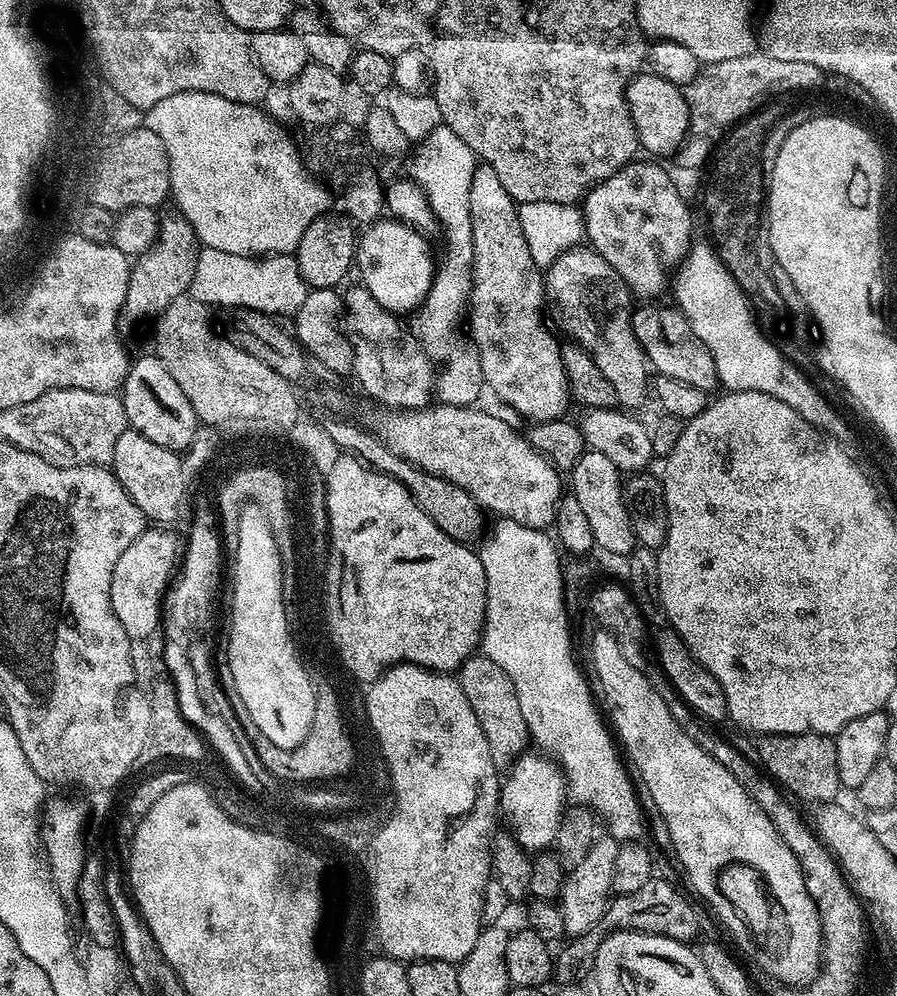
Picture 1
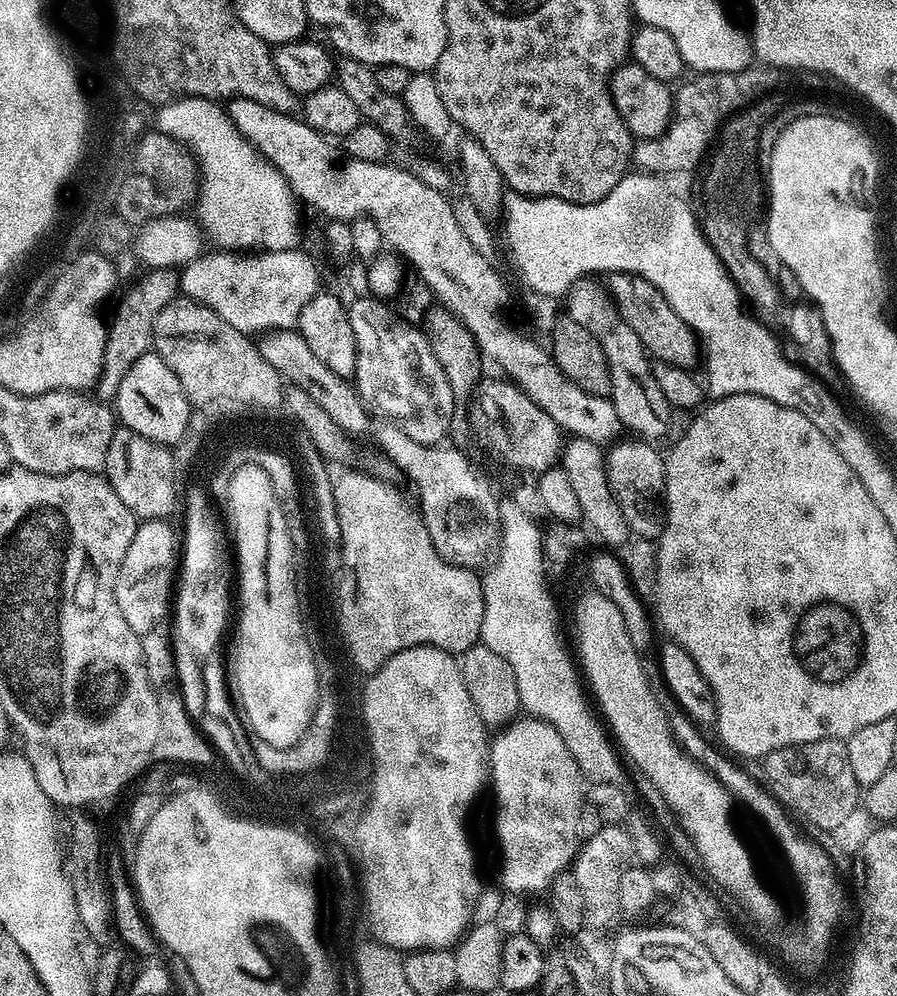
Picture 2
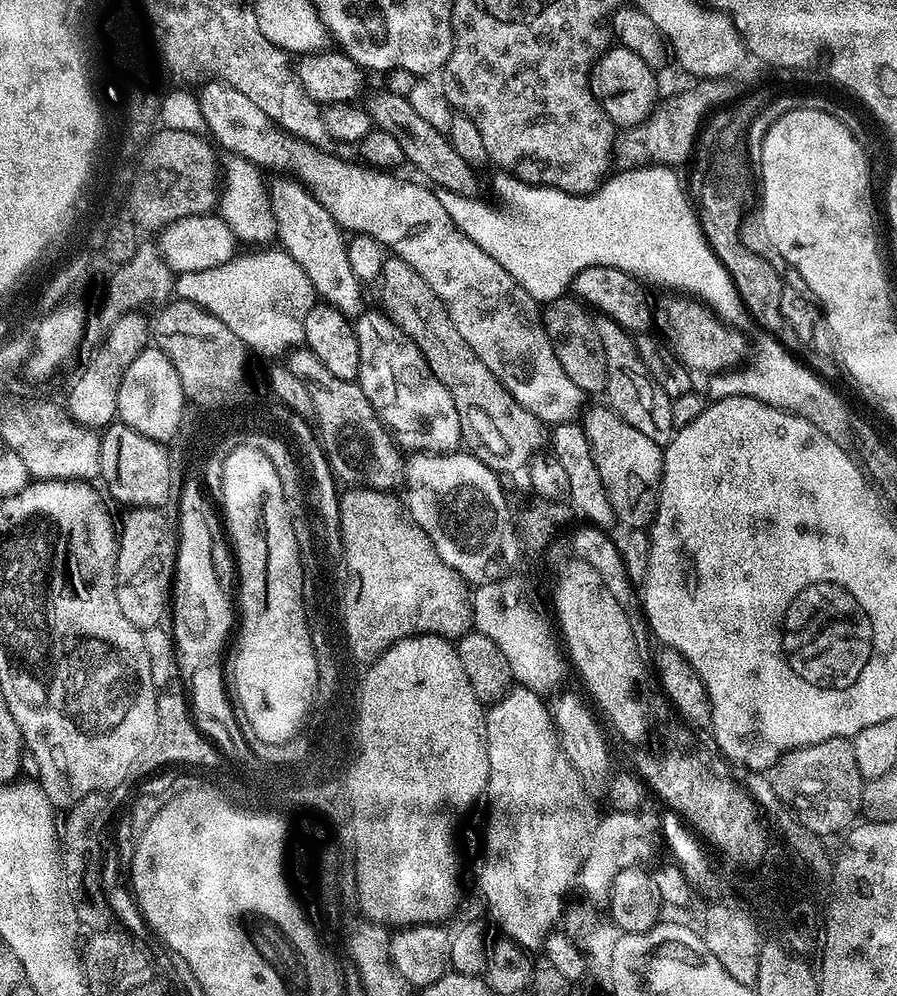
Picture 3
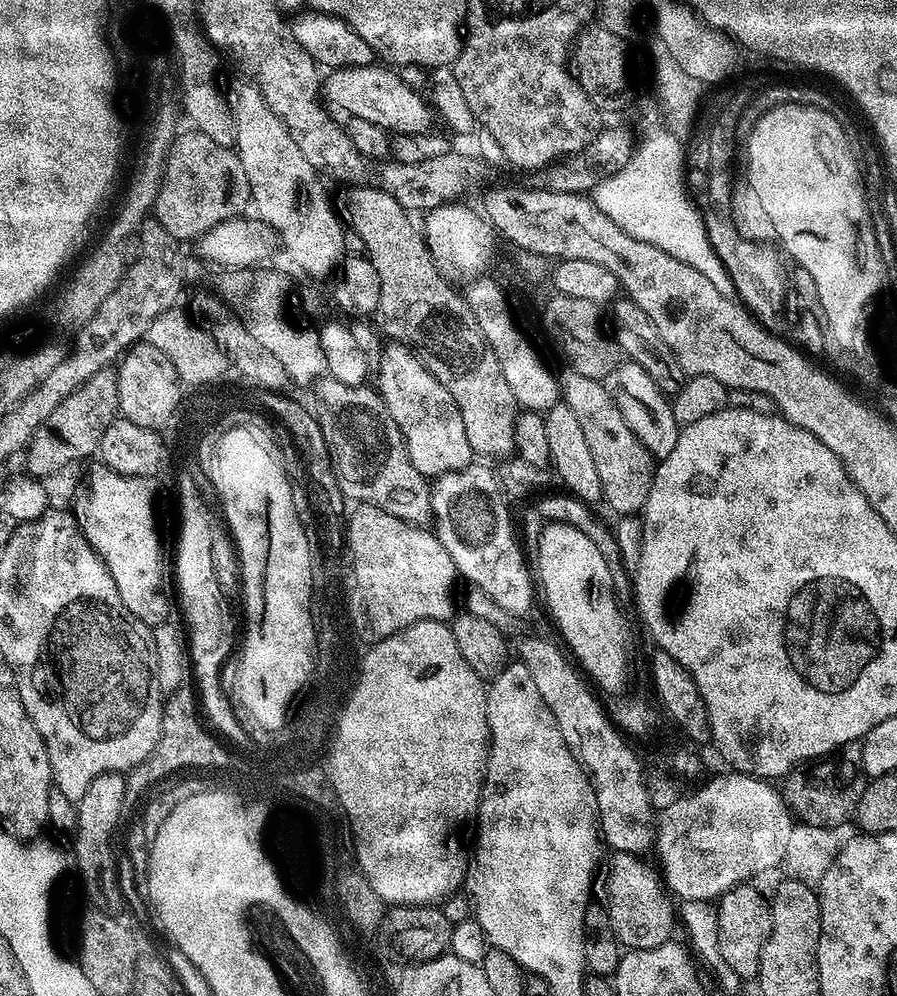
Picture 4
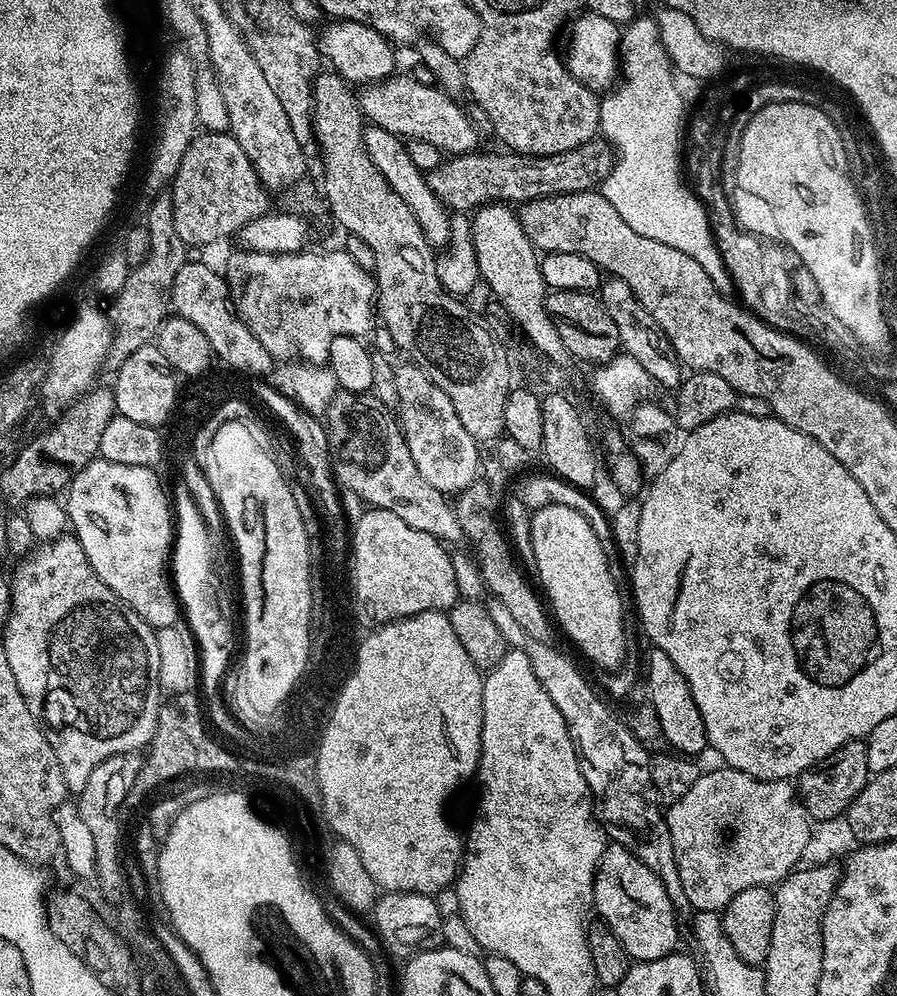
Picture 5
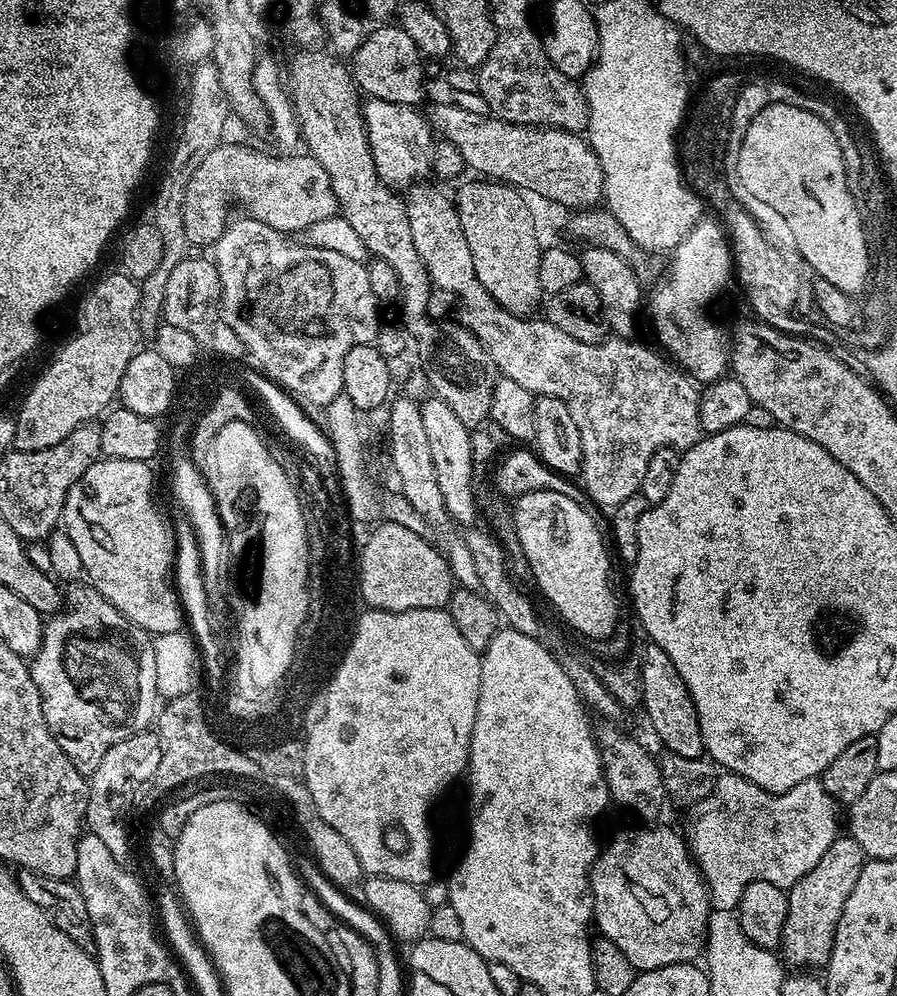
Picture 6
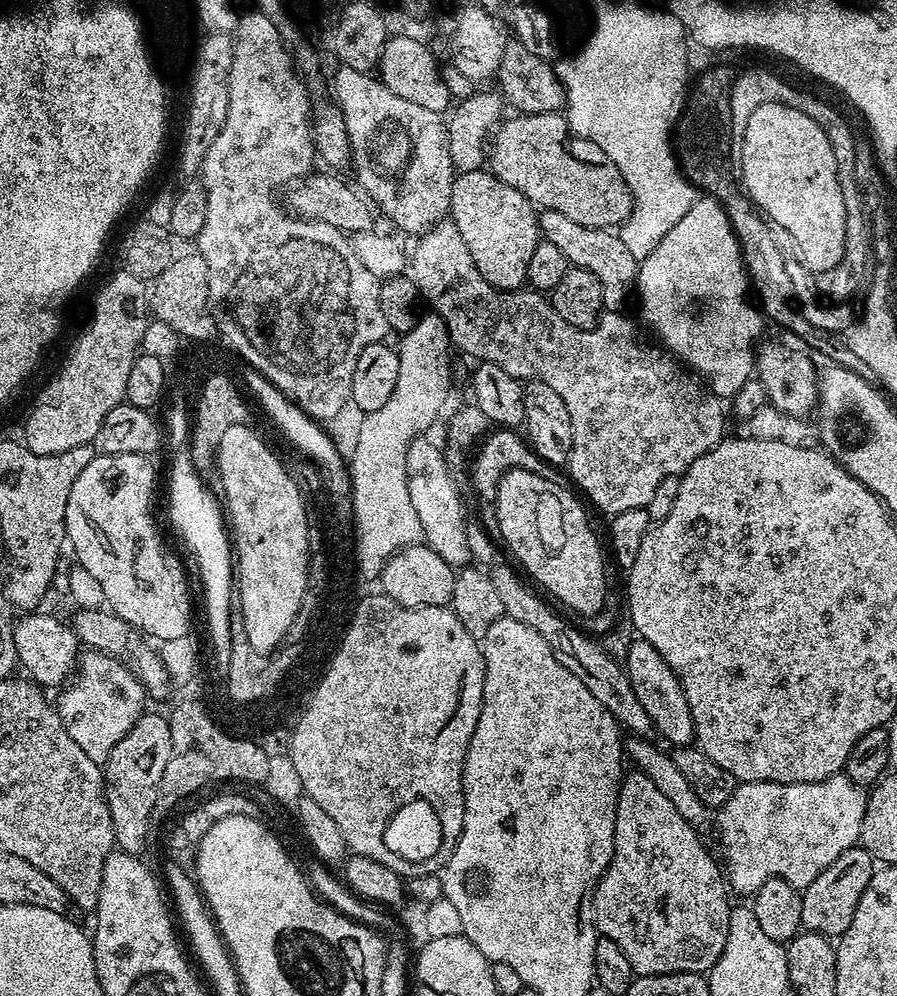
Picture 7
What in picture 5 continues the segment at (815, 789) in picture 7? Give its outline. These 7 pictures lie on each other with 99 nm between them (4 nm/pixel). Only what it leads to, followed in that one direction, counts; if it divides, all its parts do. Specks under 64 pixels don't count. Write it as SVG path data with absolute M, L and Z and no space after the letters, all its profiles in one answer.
M719 766L713 772L700 774L697 781L686 790L686 794L671 801L666 808L666 835L674 842L674 858L678 862L678 874L682 874L682 890L686 890L686 898L690 898L696 912L719 913L742 890L750 886L776 886L803 861L803 851L807 840L811 838L813 821L804 805L800 802L797 789L786 780L755 780L750 774L740 772L736 768Z

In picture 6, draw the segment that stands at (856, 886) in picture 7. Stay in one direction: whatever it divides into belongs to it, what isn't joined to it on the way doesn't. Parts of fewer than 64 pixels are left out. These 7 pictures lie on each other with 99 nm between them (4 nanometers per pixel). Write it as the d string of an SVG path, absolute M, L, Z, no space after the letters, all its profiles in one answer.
M840 834L834 842L830 842L830 850L826 850L826 854L818 858L818 866L802 874L802 878L798 878L798 882L794 882L792 887L787 889L786 926L782 930L779 951L787 963L789 960L793 964L793 969L820 970L827 965L832 953L838 918L842 918L846 898L858 874L862 874L865 863L862 846L849 834Z

